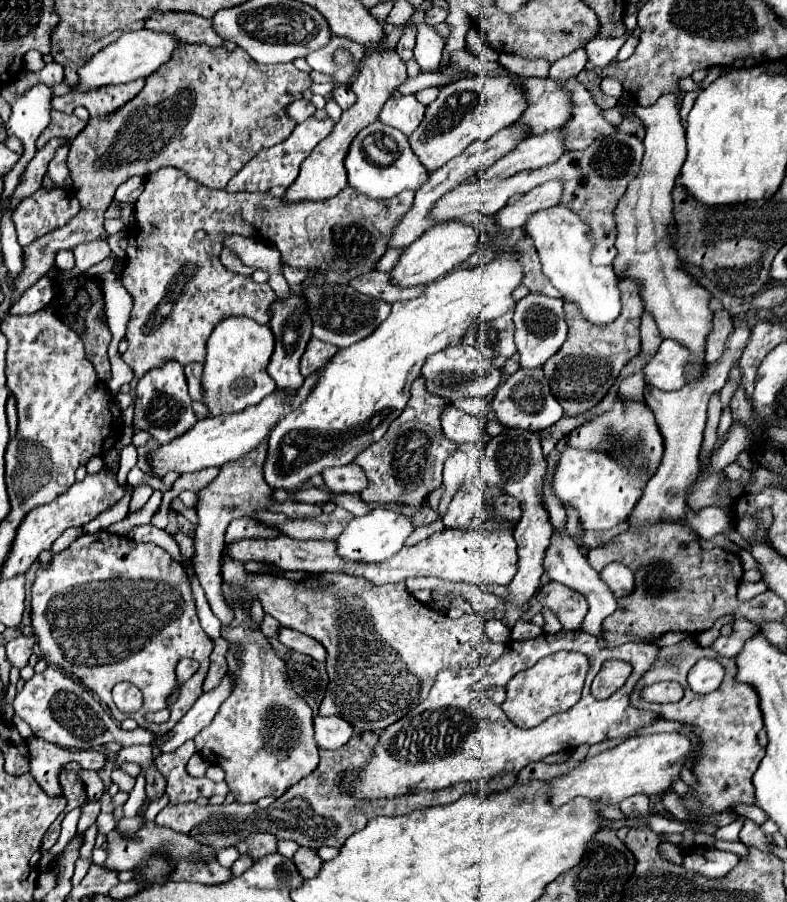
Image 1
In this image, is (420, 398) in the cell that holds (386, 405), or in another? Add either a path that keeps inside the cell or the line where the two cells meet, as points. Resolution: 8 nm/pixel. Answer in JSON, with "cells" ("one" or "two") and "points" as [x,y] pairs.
{"cells":"two","points":[[354,463],[355,458],[365,448],[379,441],[387,433],[390,425],[403,413],[410,398],[411,386],[422,375]]}

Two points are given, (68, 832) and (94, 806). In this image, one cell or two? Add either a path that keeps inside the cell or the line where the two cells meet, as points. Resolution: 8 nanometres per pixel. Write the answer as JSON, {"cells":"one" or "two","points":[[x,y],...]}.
{"cells":"two","points":[[78,834],[77,825],[81,816],[82,809],[90,801]]}

